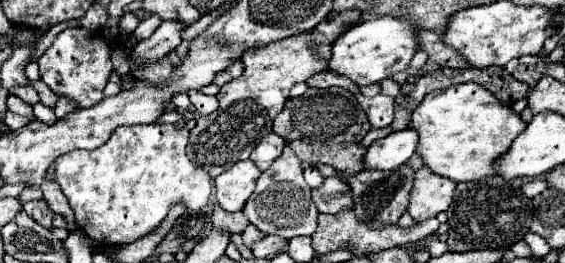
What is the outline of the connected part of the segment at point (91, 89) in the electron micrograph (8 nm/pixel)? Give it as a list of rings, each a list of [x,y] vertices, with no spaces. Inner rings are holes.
[[[66,28],[56,36],[54,44],[38,58],[40,78],[56,94],[74,98],[80,108],[94,106],[104,98],[102,90],[110,74],[114,72],[110,54],[112,54],[112,42],[100,30],[96,34],[94,30],[88,28]]]

